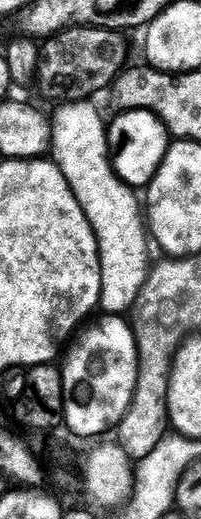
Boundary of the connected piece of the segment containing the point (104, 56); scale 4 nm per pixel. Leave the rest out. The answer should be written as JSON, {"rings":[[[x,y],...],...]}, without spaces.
{"rings":[[[69,28],[57,32],[41,45],[38,58],[38,75],[36,85],[53,102],[73,102],[76,100],[90,100],[97,92],[105,93],[115,78],[127,67],[126,55],[130,48],[126,45],[127,37],[120,32],[113,32],[111,28]]]}

